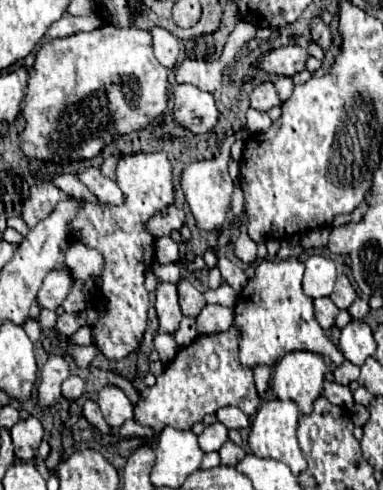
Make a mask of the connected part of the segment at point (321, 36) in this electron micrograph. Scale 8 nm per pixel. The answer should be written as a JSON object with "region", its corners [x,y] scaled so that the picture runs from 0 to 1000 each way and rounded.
{"region":[[[820,35],[815,39],[815,80],[841,96],[841,100],[856,100],[867,92],[867,63],[856,51],[841,47],[836,35]]]}

